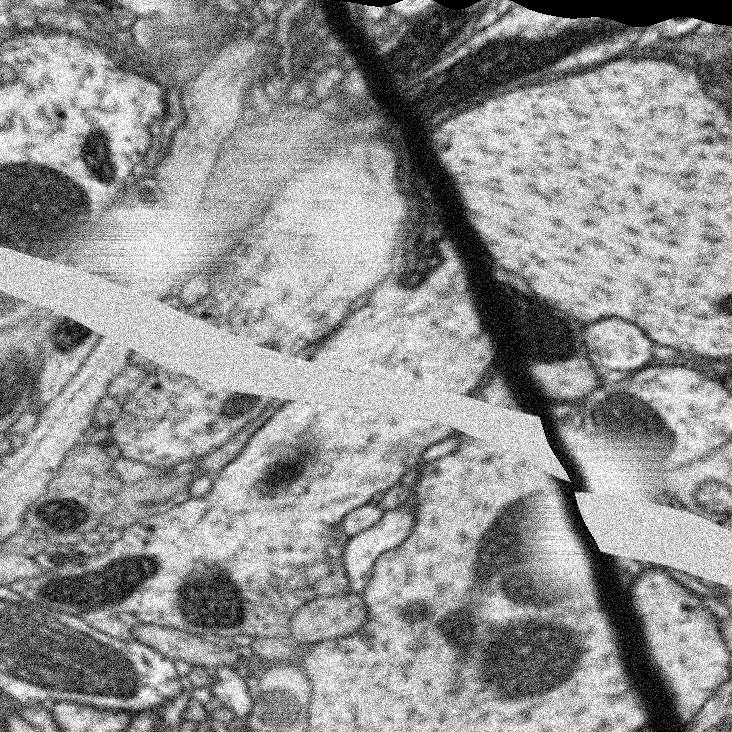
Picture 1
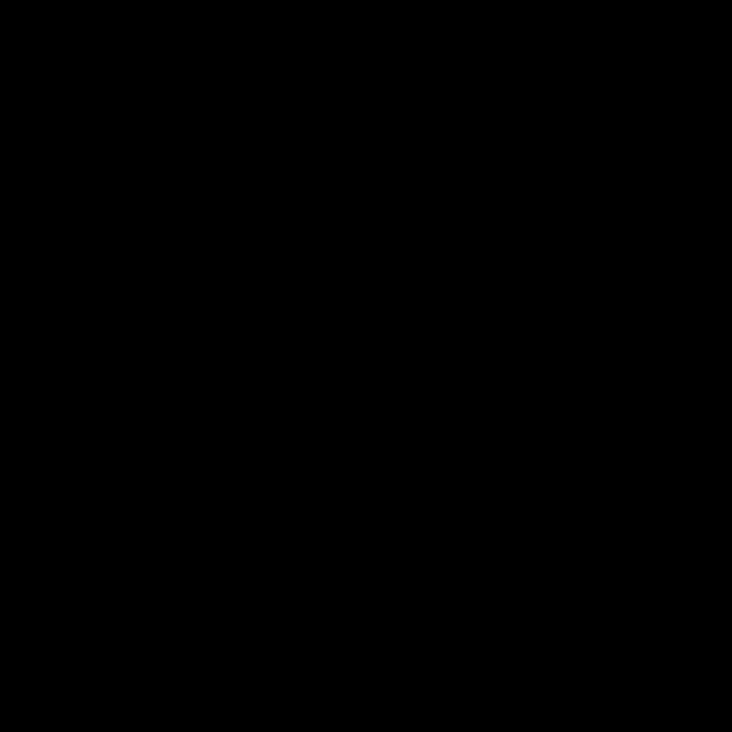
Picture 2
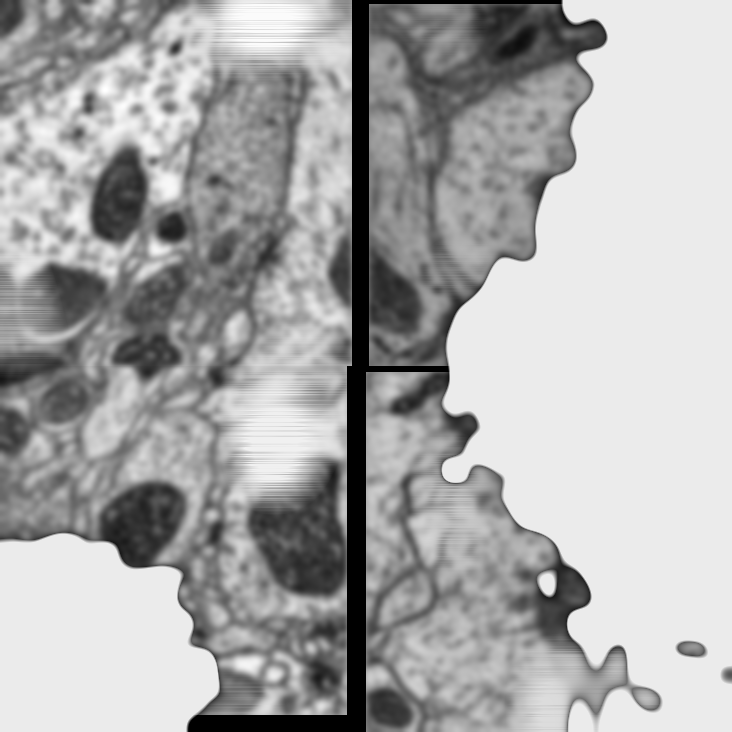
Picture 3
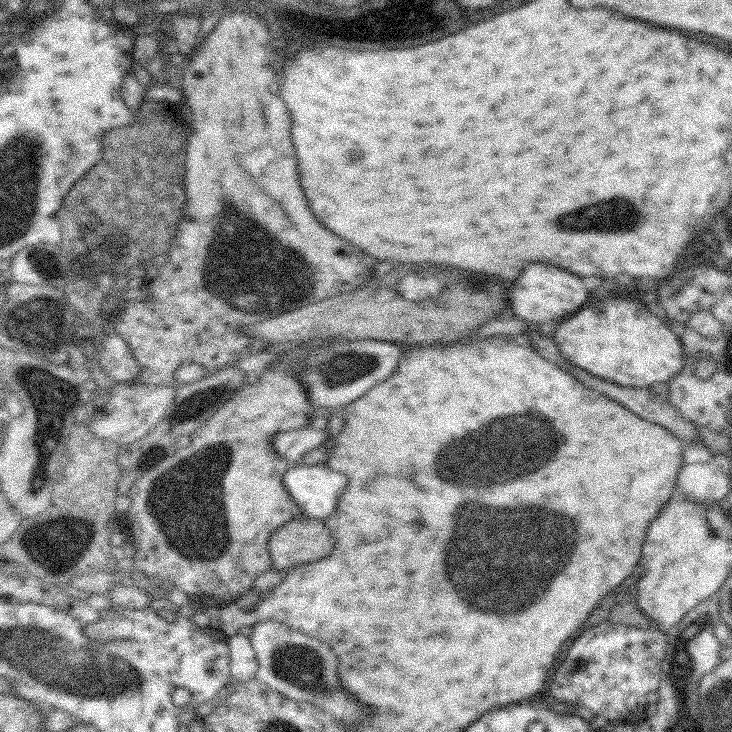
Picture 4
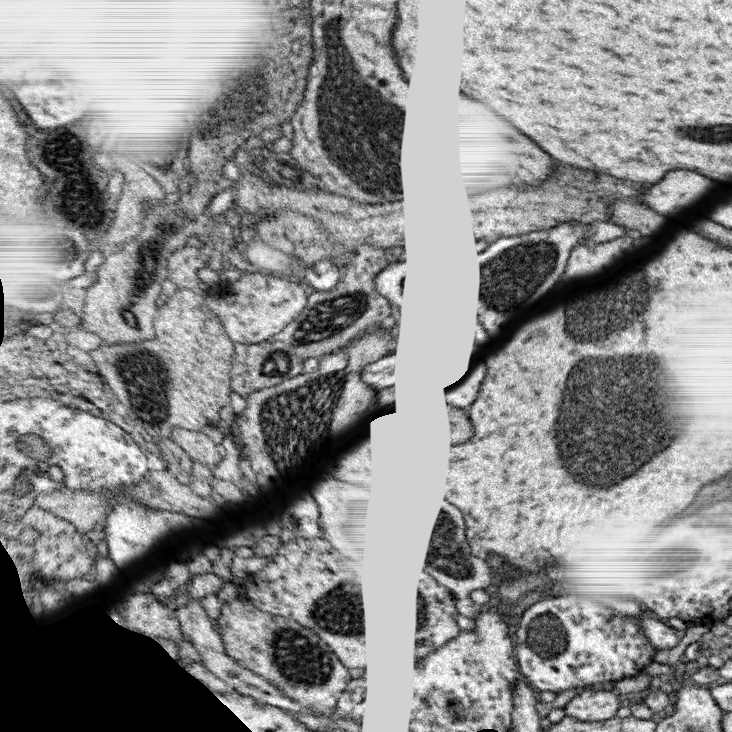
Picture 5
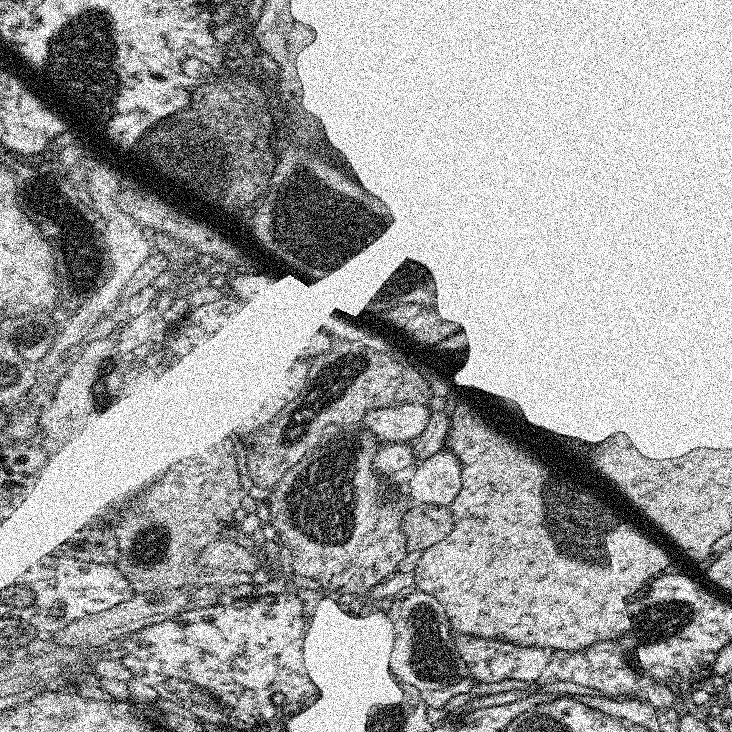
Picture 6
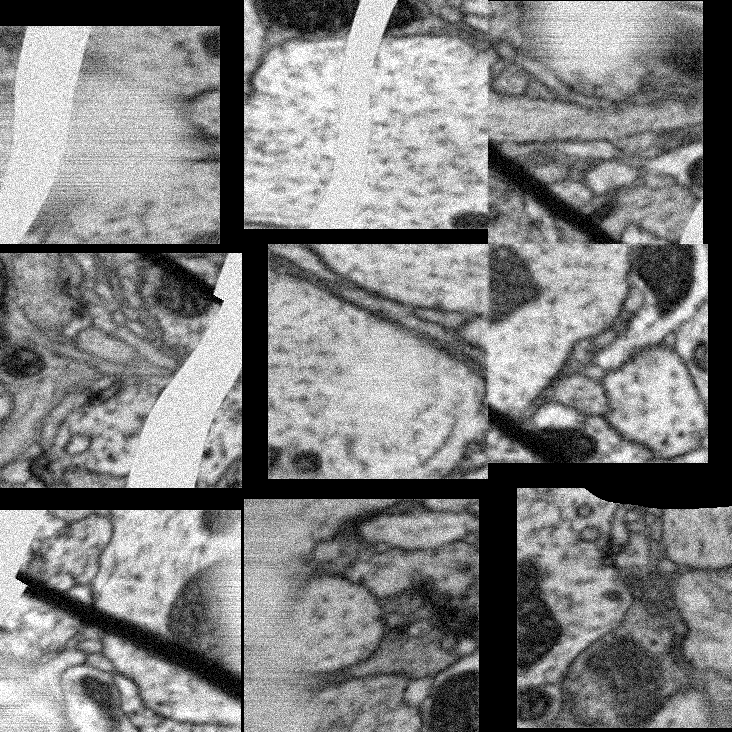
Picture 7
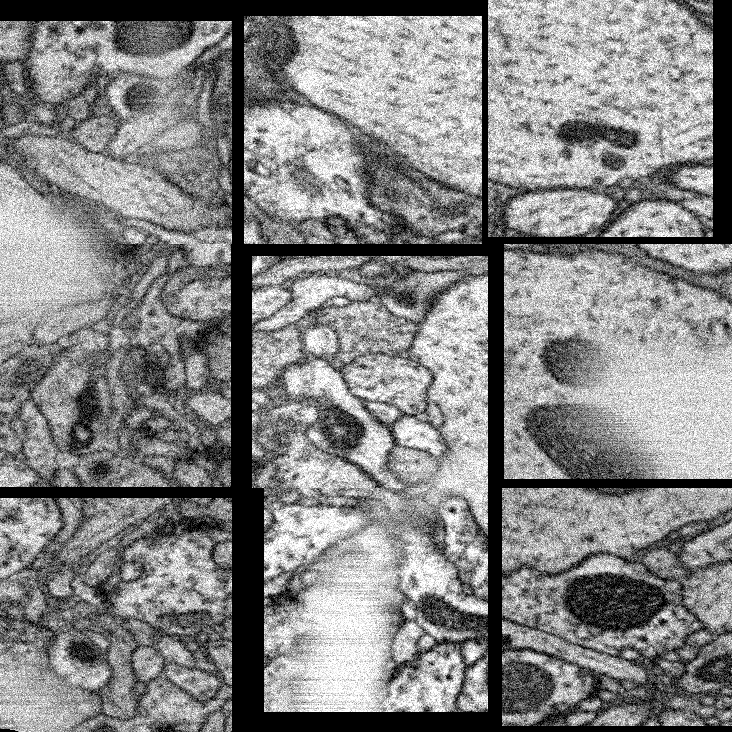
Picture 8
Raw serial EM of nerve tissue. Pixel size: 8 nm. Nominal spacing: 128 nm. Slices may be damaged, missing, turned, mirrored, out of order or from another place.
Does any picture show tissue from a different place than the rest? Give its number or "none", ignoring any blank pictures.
none

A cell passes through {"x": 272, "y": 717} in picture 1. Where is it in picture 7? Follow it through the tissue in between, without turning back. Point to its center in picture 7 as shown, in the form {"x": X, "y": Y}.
{"x": 99, "y": 730}

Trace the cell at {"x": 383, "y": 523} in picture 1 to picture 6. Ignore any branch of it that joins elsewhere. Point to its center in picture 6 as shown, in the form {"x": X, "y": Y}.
{"x": 438, "y": 479}

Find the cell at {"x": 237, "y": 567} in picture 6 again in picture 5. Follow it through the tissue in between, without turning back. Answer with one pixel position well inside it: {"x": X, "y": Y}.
{"x": 204, "y": 449}

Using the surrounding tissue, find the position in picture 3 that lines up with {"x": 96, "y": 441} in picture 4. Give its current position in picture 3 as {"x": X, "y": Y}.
{"x": 192, "y": 426}

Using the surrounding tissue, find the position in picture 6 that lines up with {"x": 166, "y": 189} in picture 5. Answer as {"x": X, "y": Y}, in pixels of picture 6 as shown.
{"x": 149, "y": 230}

